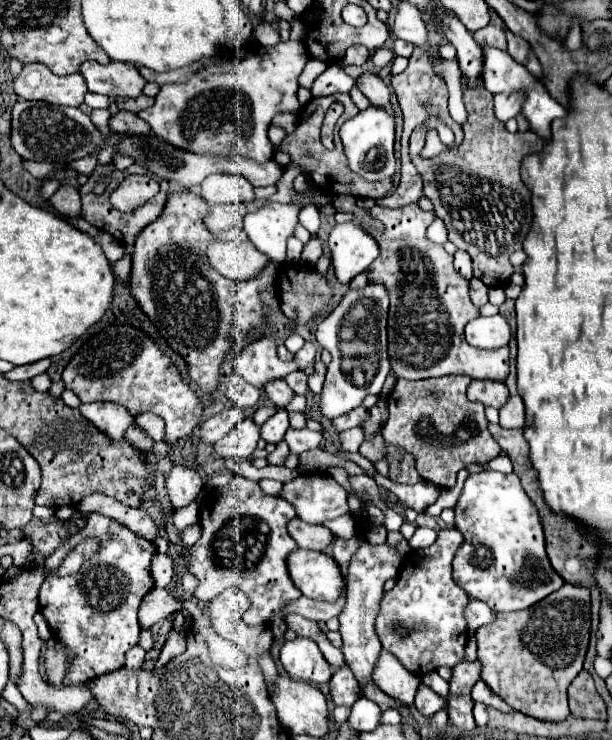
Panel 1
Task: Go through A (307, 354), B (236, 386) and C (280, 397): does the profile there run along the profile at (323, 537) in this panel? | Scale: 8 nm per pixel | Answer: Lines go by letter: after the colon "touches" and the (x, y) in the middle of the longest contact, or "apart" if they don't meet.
A: apart
B: apart
C: apart

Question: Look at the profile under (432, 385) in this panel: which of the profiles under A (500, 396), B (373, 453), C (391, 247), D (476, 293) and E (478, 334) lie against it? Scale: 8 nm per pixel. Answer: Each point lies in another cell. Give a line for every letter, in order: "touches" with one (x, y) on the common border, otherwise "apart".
A: touches (470, 399)
B: touches (383, 437)
C: touches (435, 376)
D: apart
E: apart

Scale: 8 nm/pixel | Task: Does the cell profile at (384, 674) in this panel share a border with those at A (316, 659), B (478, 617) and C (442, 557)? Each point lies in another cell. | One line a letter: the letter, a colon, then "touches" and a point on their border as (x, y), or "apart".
A: apart
B: apart
C: touches (400, 662)

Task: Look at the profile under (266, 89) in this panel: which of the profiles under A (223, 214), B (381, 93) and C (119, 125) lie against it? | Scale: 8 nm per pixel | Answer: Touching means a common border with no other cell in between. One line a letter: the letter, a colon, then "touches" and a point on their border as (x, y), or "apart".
A: apart
B: apart
C: touches (146, 122)

